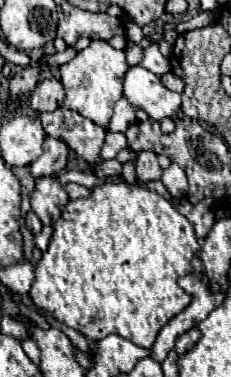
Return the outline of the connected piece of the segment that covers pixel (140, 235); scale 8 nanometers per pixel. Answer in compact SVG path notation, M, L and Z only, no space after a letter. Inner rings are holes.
M127 182L105 184L93 188L89 198L69 200L63 208L61 218L53 225L49 248L35 266L35 280L29 294L35 306L89 340L119 334L141 348L151 348L159 330L191 302L191 296L177 280L191 274L191 260L199 250L201 246L191 222L169 200L147 188L129 186Z

